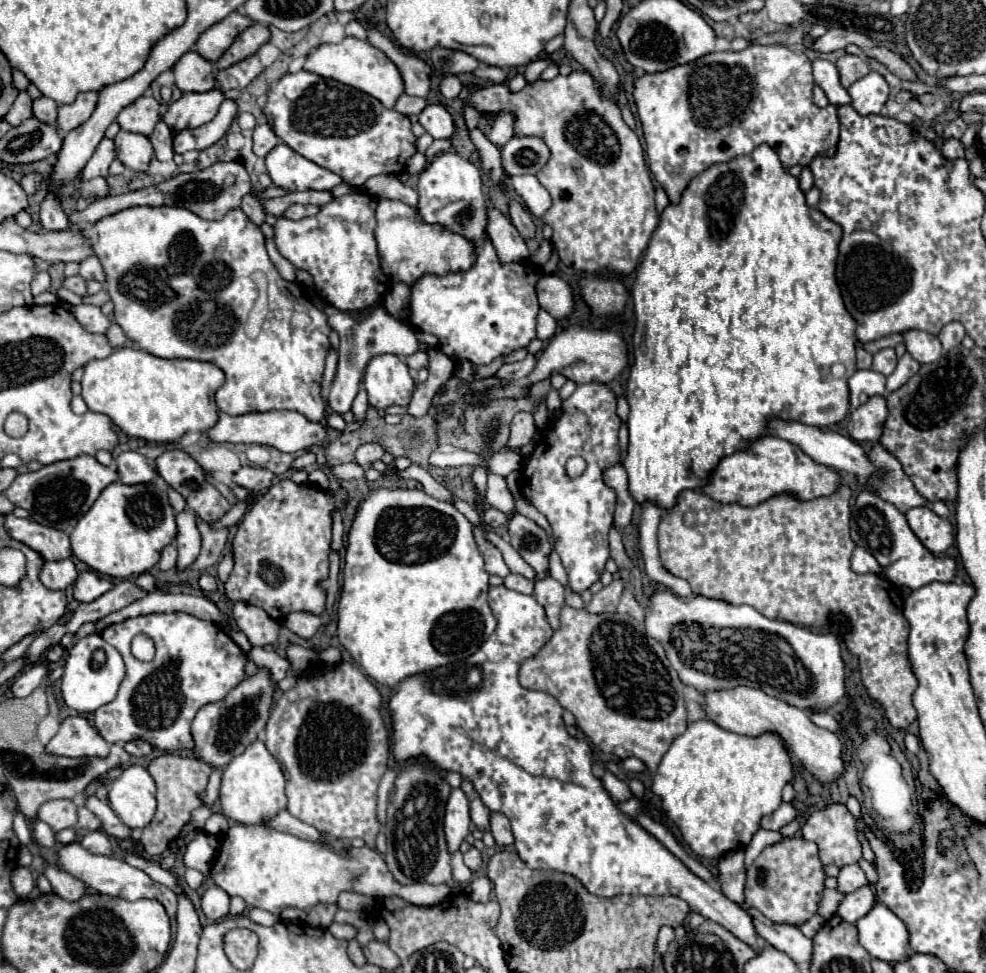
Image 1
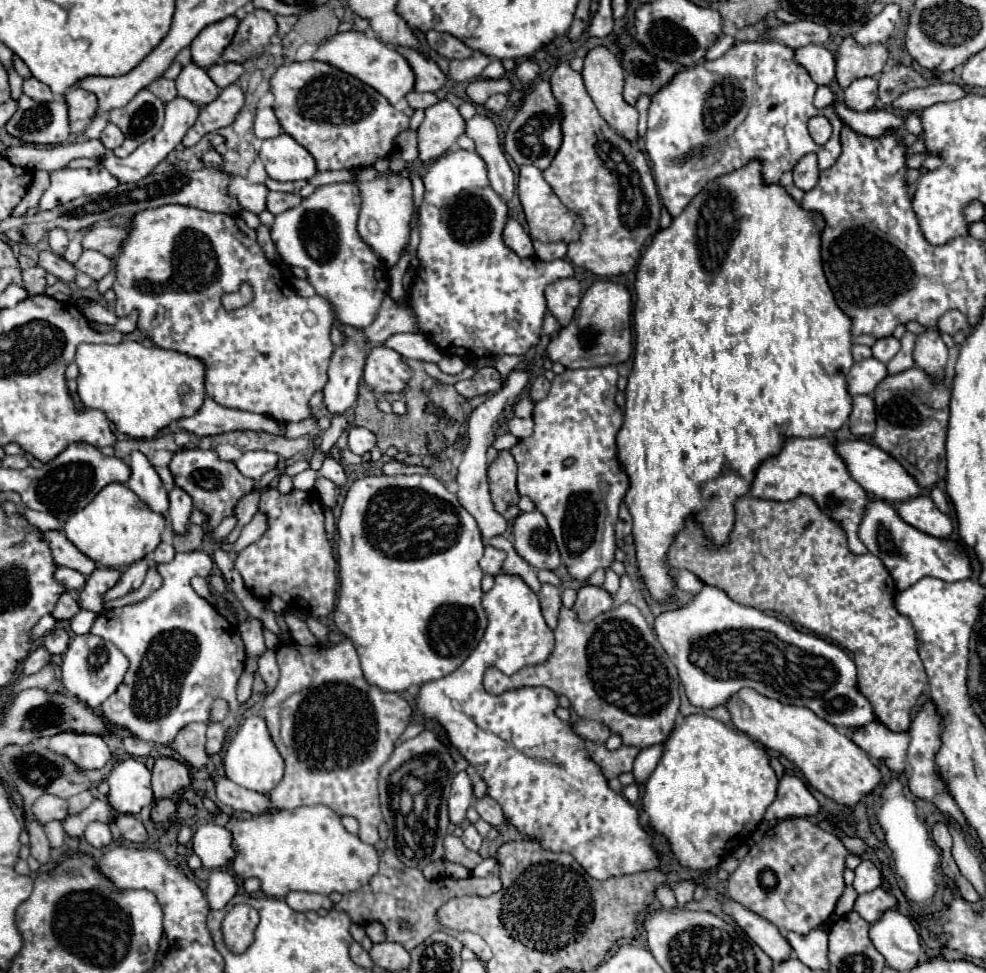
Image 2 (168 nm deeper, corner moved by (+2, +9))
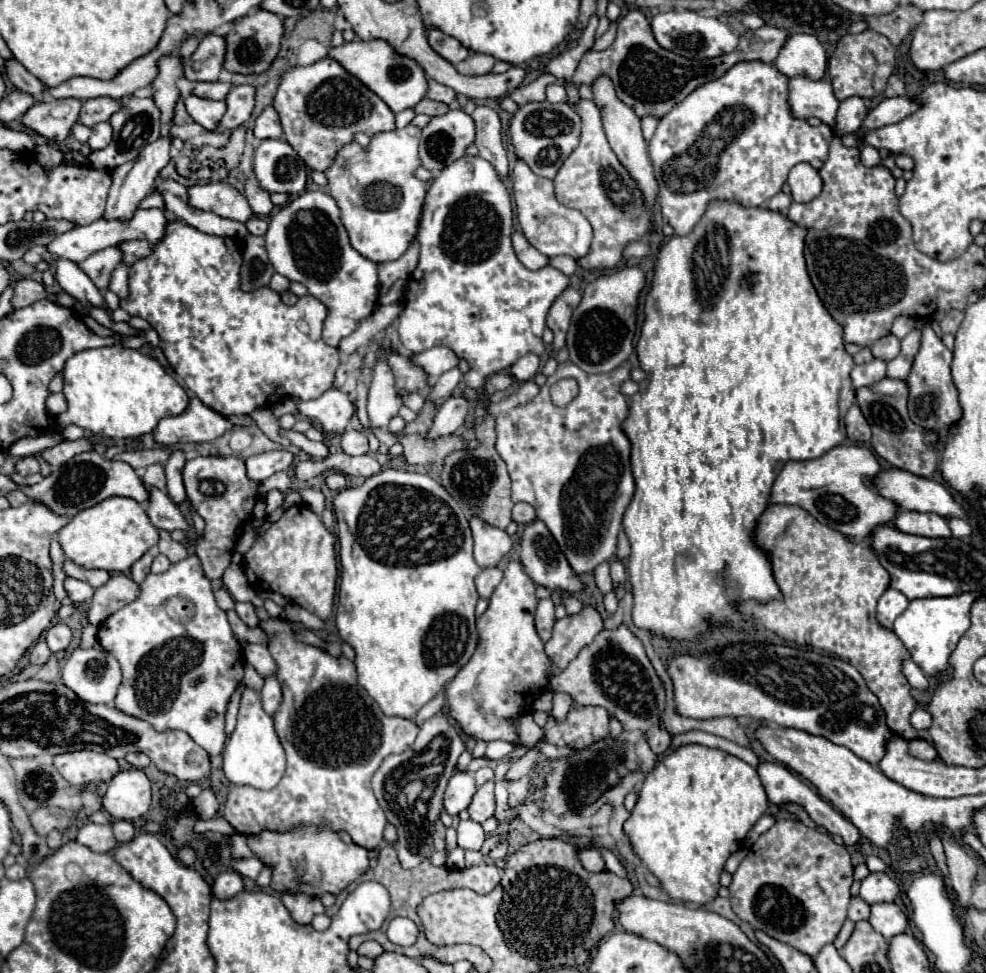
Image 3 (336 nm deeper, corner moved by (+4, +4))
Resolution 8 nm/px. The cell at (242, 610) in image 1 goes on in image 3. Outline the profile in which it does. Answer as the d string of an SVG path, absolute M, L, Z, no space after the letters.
M247 645L243 649L245 659L255 667L255 671L261 677L269 677L269 675L277 675L277 663L273 661L267 645Z

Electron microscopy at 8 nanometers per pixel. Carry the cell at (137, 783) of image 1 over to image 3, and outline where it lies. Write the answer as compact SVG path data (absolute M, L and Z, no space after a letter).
M141 769L119 771L103 795L103 807L113 819L135 821L147 813L149 805L151 781Z

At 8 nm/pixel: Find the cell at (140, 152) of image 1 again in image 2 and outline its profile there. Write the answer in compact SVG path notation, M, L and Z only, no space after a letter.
M109 122L107 124L107 128L103 130L103 136L101 136L101 142L107 146L107 148L117 148L117 146L121 146L123 144L123 132L113 124L113 122Z

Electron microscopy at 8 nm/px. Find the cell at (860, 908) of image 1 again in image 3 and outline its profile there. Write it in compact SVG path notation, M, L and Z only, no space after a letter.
M877 903L877 905L873 905L869 923L887 941L893 939L893 935L905 933L907 927L909 927L909 919L907 919L907 915L901 911L901 907L897 903Z

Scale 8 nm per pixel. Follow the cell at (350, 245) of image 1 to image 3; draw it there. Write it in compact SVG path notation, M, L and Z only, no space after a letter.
M303 191L271 217L265 241L275 271L289 281L305 285L309 293L329 309L323 323L323 341L327 345L337 347L339 341L351 335L359 321L377 307L377 263L361 257L351 247L341 223L341 211L331 195L323 191Z

